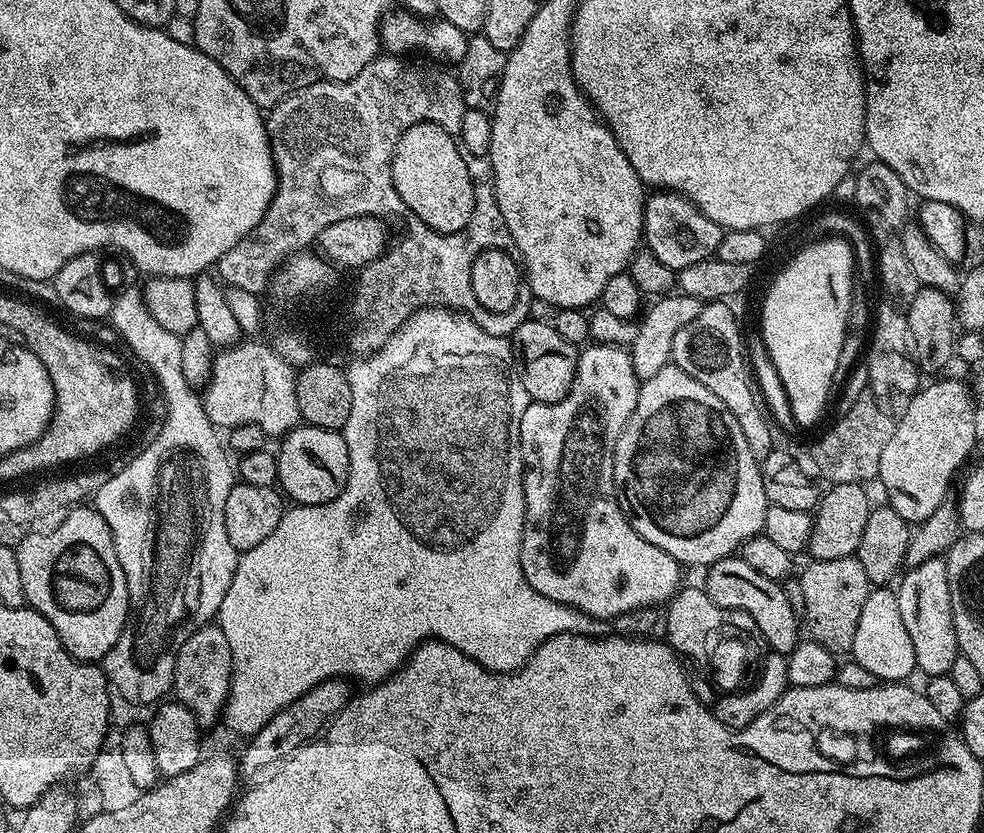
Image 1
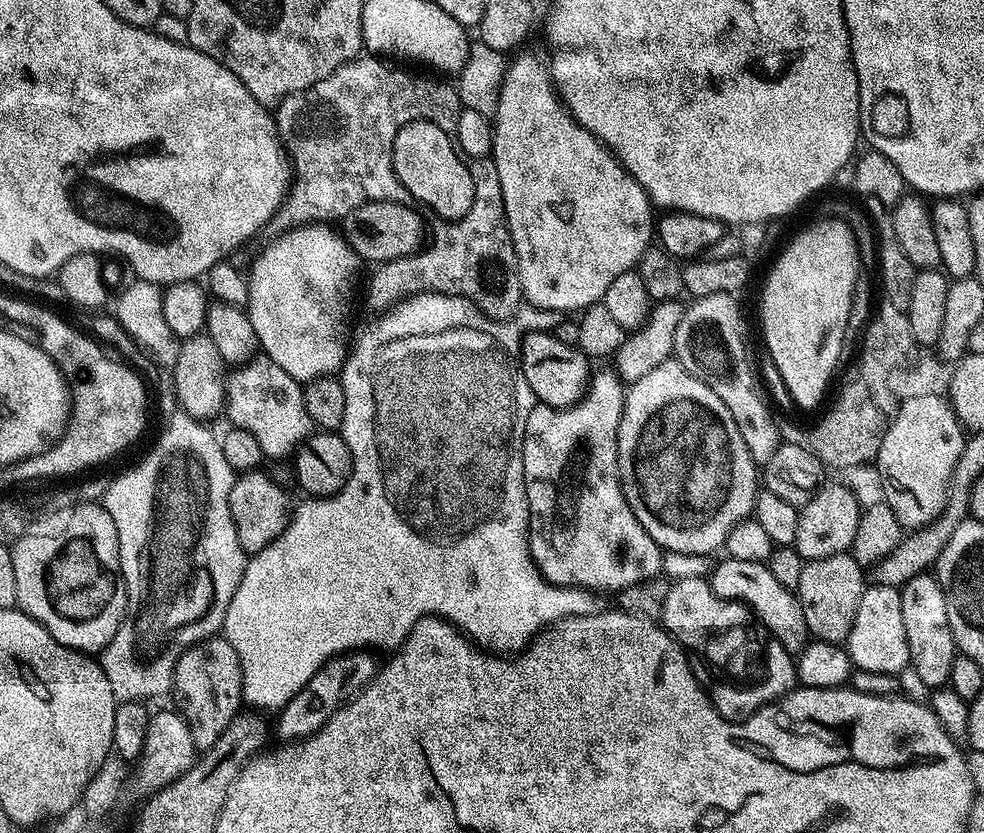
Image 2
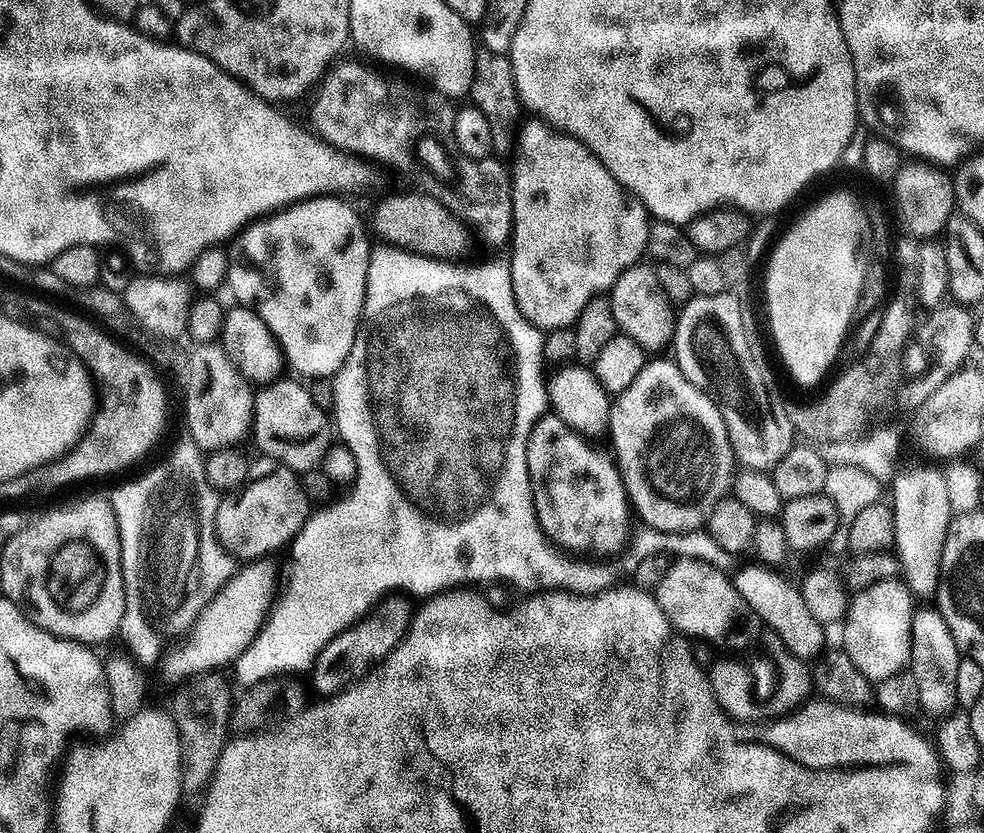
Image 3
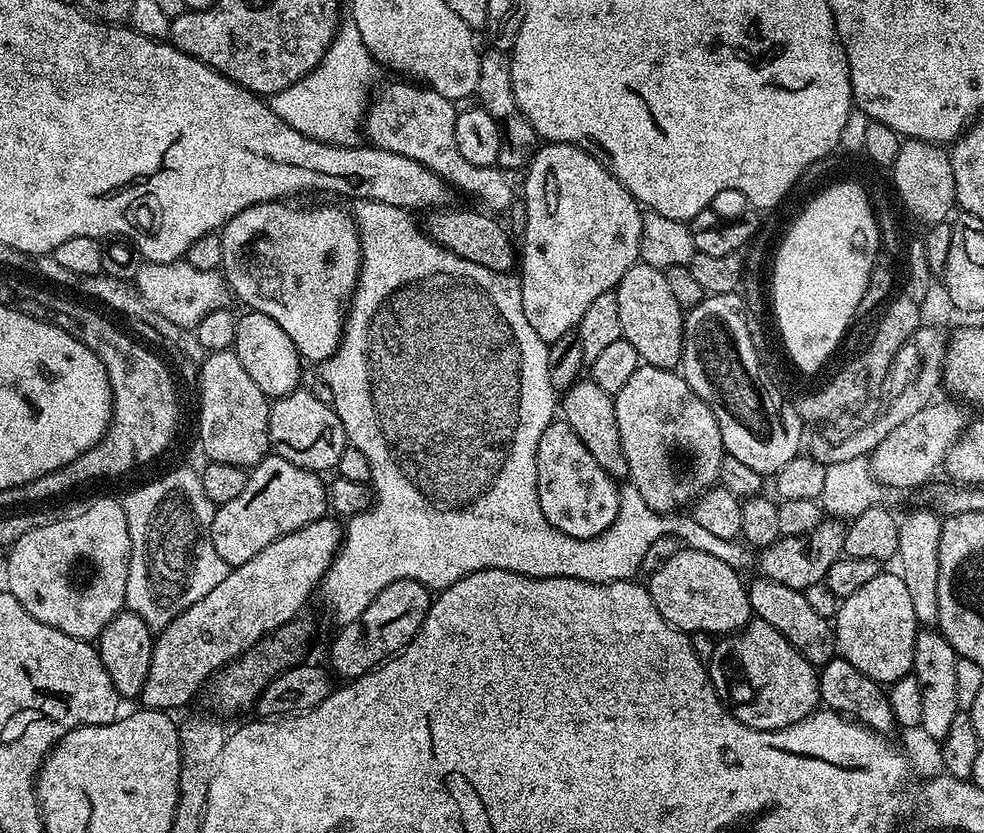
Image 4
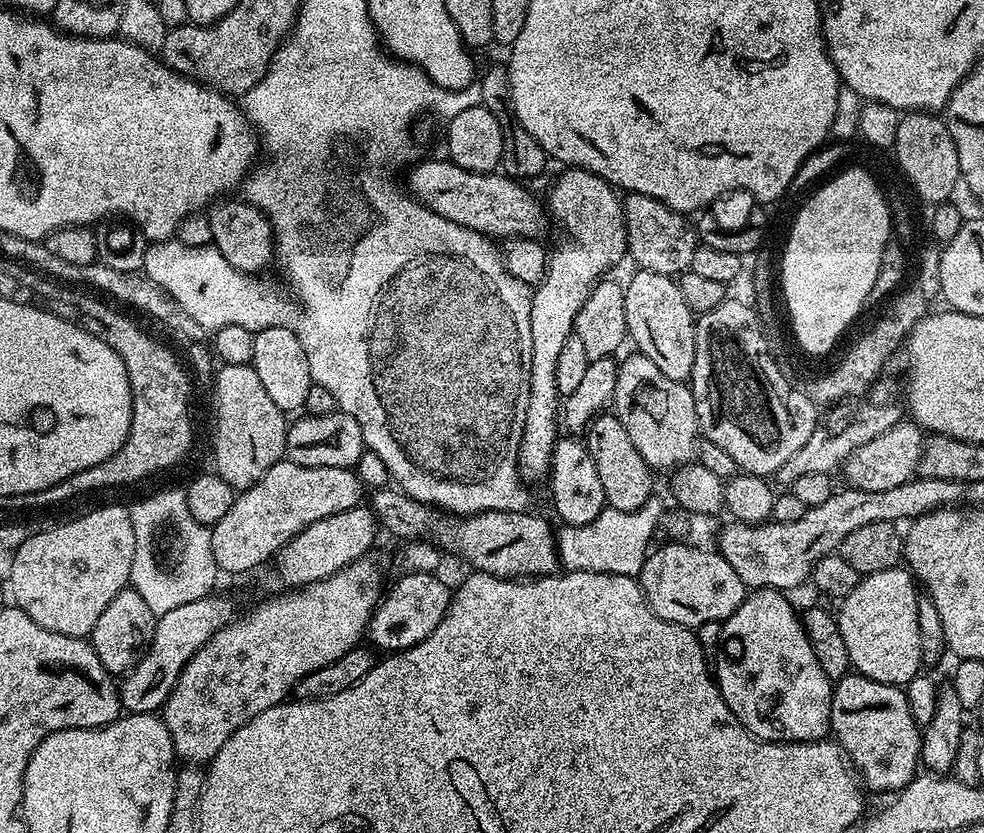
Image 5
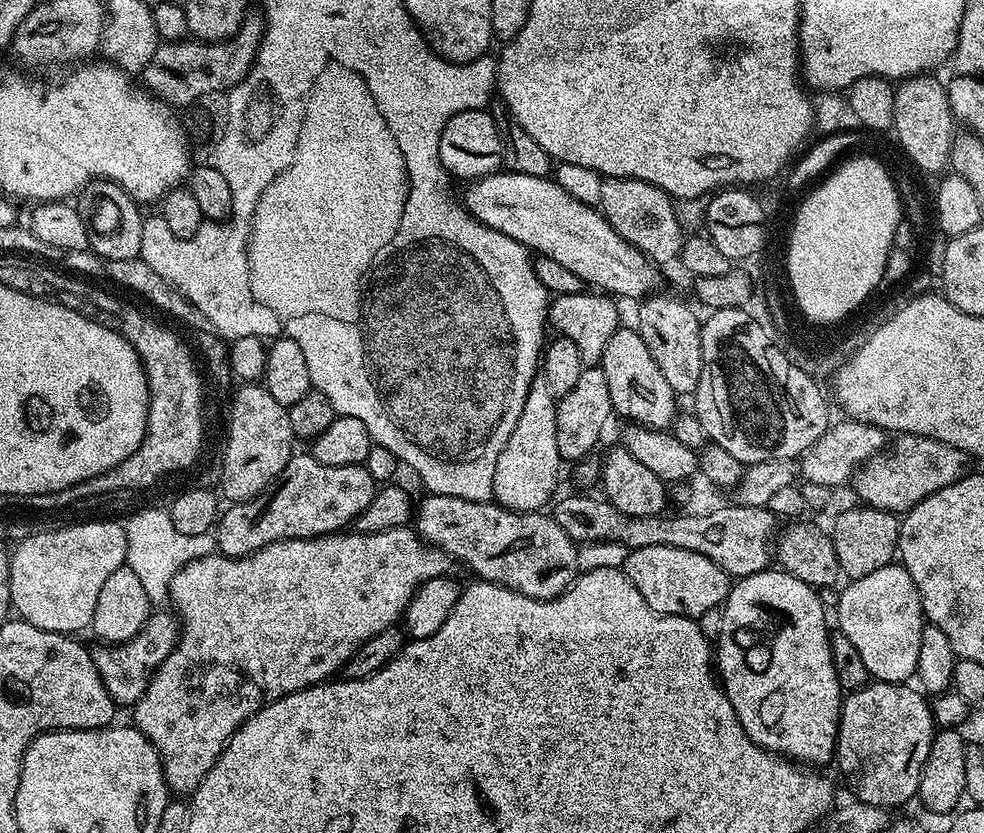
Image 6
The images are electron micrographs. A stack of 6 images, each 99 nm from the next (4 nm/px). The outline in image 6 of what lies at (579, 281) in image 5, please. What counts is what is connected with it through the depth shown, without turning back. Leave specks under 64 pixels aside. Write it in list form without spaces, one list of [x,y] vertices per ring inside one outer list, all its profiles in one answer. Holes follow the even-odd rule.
[[[537,374],[532,379],[526,396],[526,406],[518,417],[518,426],[514,426],[510,442],[502,446],[502,454],[498,454],[498,466],[494,466],[492,495],[495,503],[511,512],[538,512],[547,509],[548,499],[550,504],[557,495],[555,492],[560,484],[562,467],[558,454],[557,403],[558,397],[550,390],[548,379],[543,374]]]

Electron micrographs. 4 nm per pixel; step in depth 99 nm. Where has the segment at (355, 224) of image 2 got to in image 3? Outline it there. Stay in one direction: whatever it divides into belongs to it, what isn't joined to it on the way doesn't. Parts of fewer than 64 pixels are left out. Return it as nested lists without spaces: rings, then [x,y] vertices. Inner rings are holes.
[[[400,192],[397,196],[384,196],[376,204],[370,220],[370,232],[377,241],[393,248],[404,248],[416,256],[431,256],[433,260],[456,258],[464,248],[465,225],[453,211],[439,204],[432,196],[420,192]]]

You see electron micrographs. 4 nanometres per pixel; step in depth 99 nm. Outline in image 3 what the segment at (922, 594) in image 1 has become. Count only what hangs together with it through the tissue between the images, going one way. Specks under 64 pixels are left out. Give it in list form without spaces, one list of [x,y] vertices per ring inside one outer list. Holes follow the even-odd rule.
[[[935,606],[917,607],[912,613],[910,626],[908,668],[914,674],[914,683],[918,686],[921,709],[925,713],[928,711],[932,718],[939,718],[957,707],[954,689],[961,658],[960,648],[954,642],[954,634],[950,634],[950,626],[946,626],[946,618],[942,618],[940,609]]]

